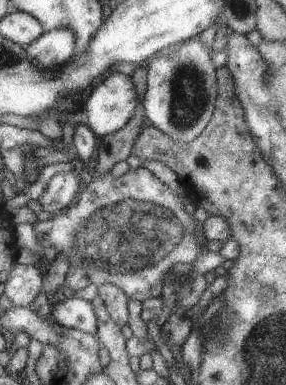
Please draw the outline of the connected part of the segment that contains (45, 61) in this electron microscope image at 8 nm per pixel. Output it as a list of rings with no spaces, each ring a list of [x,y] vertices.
[[[67,27],[43,33],[36,41],[25,46],[27,57],[41,67],[41,71],[51,71],[51,67],[65,65],[76,53],[75,31]]]

